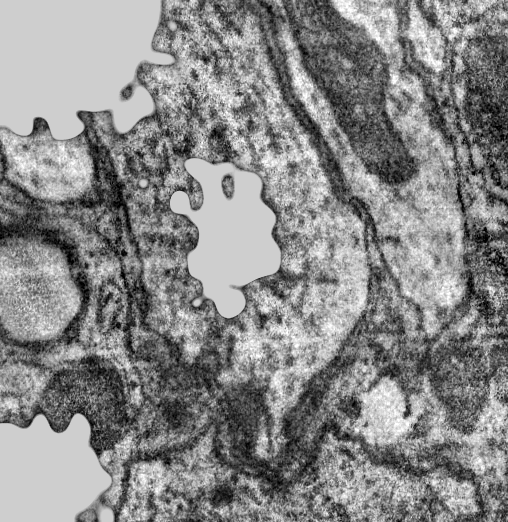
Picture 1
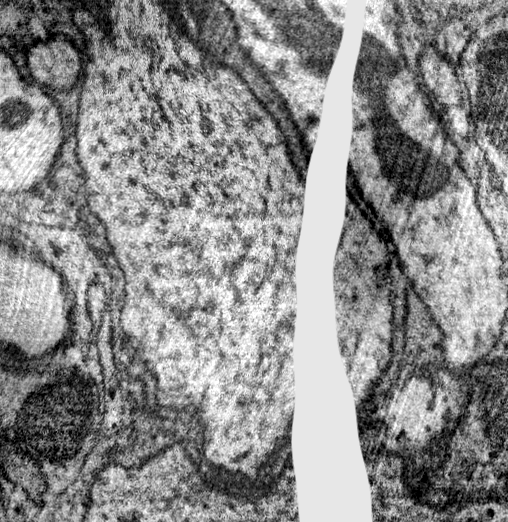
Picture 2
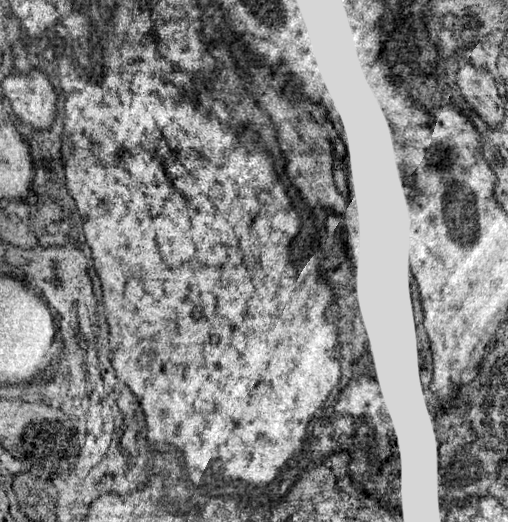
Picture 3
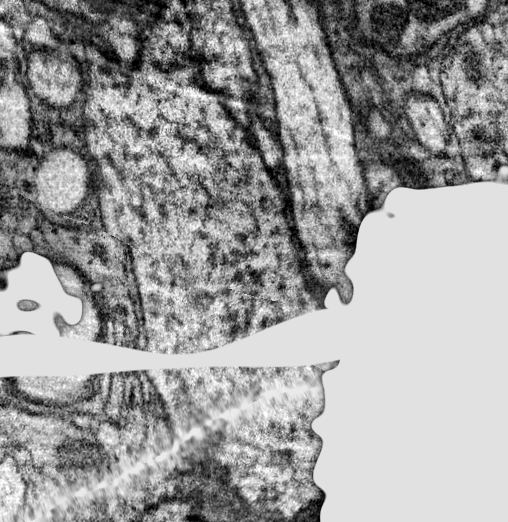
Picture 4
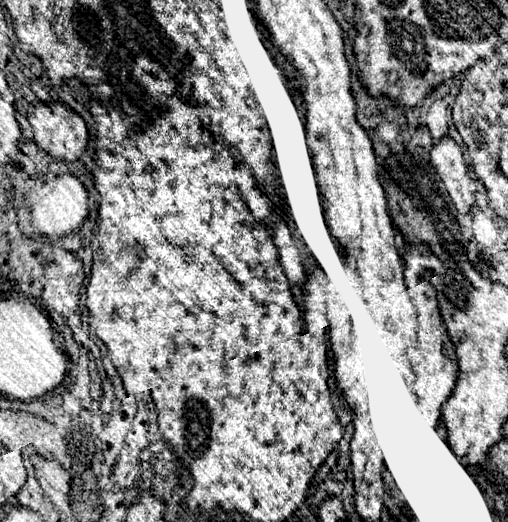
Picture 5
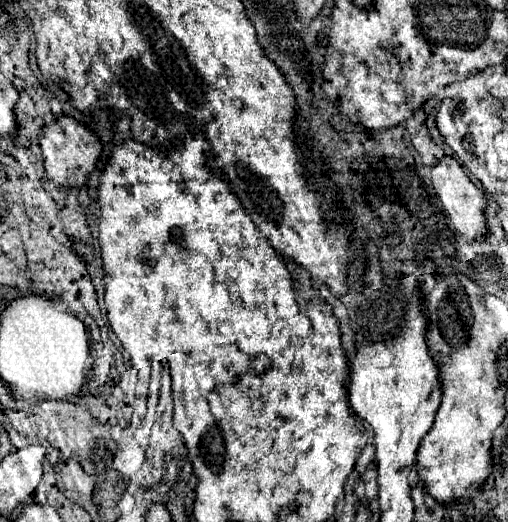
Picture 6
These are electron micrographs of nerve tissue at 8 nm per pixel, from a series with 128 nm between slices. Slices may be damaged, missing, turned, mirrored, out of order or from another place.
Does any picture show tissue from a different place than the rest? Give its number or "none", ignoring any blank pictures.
none

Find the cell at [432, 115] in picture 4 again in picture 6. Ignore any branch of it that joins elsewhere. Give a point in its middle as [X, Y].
[466, 204]

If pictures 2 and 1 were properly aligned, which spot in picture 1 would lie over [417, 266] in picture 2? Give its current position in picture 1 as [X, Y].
[392, 266]

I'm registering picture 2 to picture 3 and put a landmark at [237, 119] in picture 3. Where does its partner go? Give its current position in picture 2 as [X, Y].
[243, 102]

